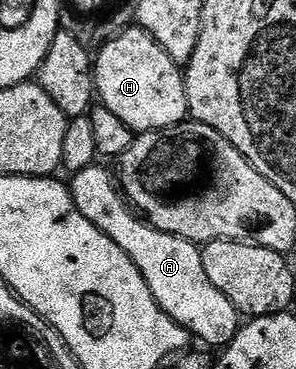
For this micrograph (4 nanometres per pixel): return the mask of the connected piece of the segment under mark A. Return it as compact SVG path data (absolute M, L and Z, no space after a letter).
M97 164L71 175L70 189L78 212L82 212L94 228L110 236L110 240L114 240L114 244L134 260L138 272L142 272L142 280L146 280L146 288L150 288L150 296L154 296L158 308L162 308L170 320L186 328L193 339L201 338L208 346L229 346L241 328L242 316L234 304L230 304L214 284L210 284L206 268L202 268L201 247L195 242L156 230L137 217L122 197L113 171L111 174L103 165Z

